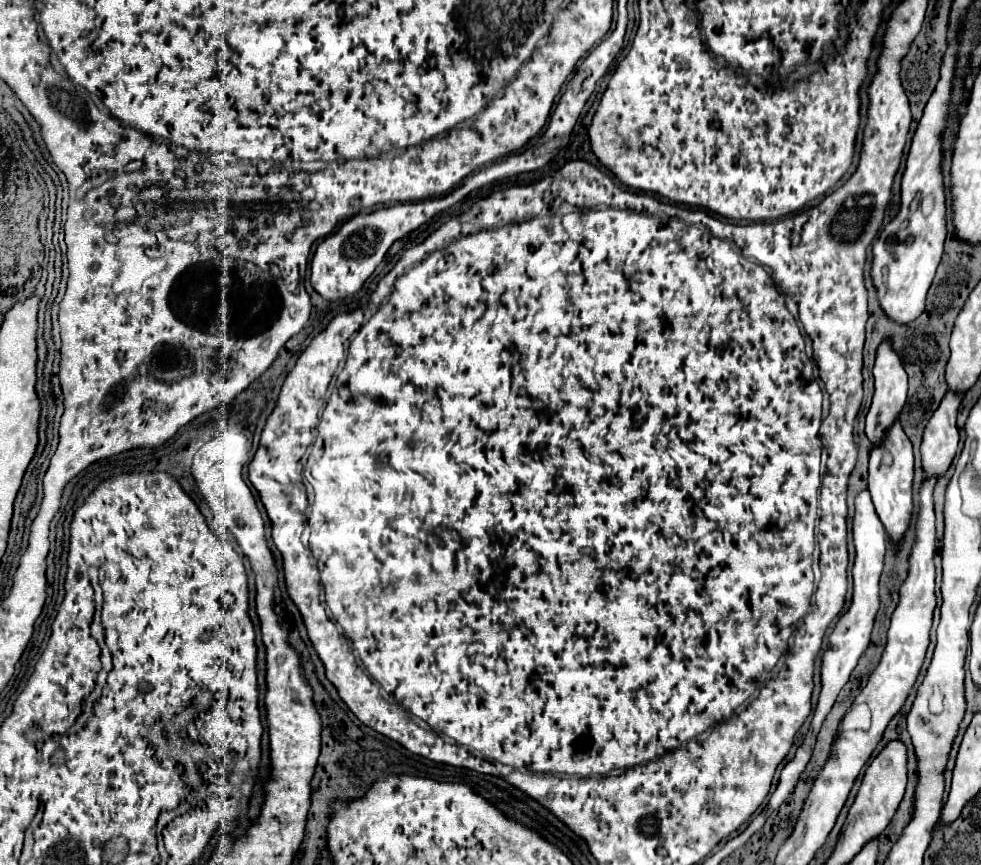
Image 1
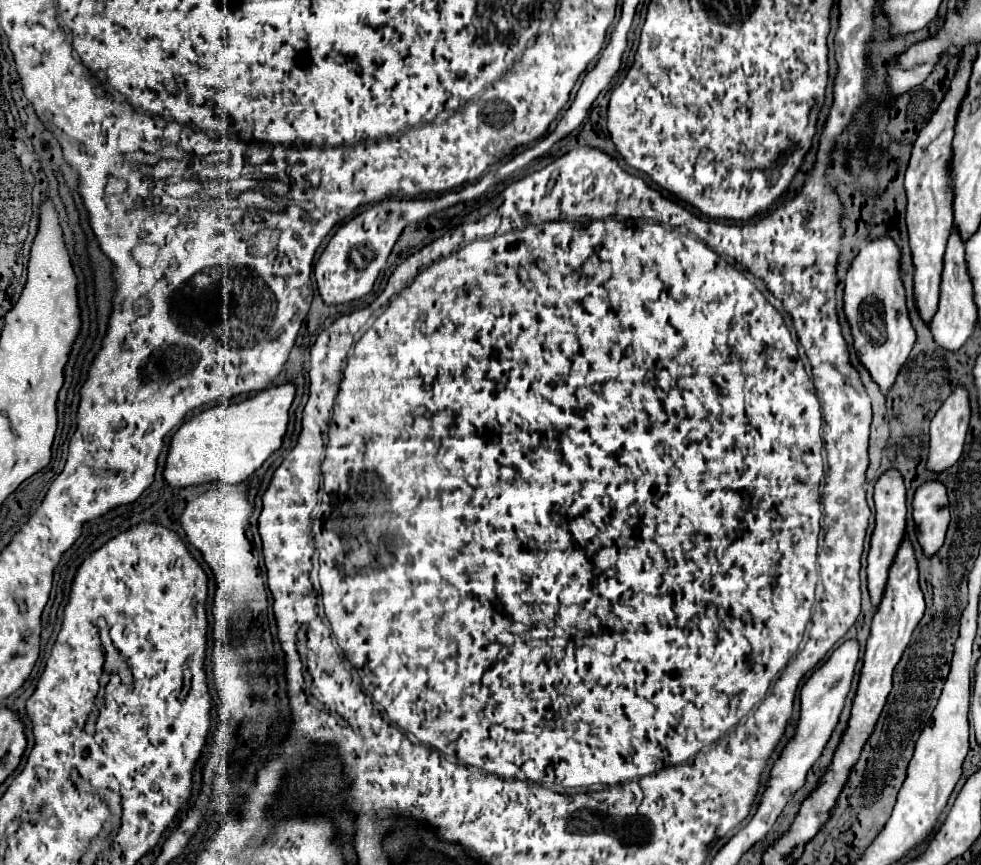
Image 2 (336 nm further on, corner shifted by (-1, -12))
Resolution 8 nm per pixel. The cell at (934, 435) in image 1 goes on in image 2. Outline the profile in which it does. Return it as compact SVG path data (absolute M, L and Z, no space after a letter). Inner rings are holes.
M931 480L917 488L913 498L913 520L925 556L935 556L945 542L949 526L949 500L943 484Z

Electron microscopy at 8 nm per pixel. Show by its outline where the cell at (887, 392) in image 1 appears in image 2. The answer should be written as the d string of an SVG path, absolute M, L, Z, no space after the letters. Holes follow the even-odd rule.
M887 470L875 484L875 508L877 508L877 516L875 516L875 530L871 536L871 550L869 550L869 566L867 566L867 582L869 582L869 594L871 594L871 604L873 608L879 606L885 586L887 586L887 578L889 578L889 566L893 564L899 546L903 542L905 536L905 484L903 478L897 470Z

